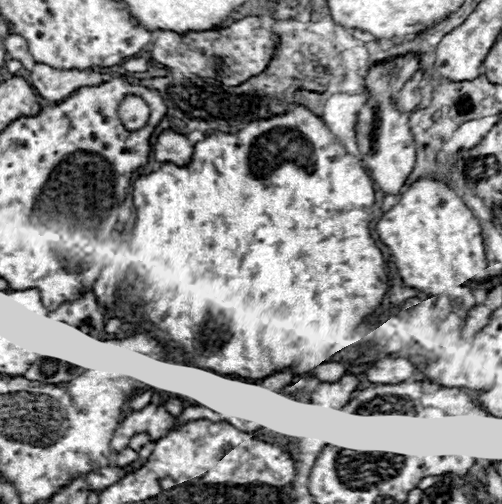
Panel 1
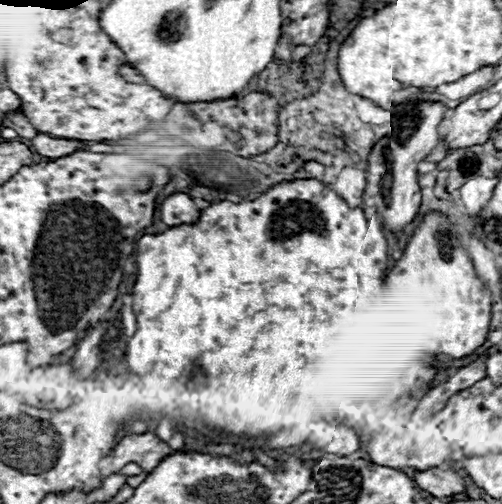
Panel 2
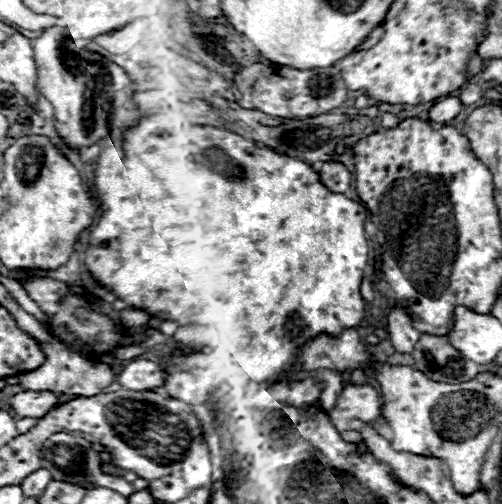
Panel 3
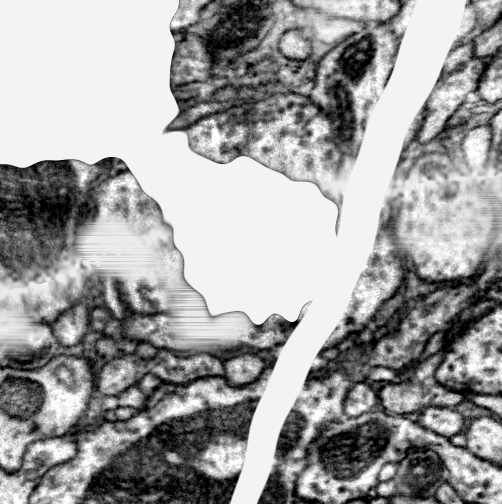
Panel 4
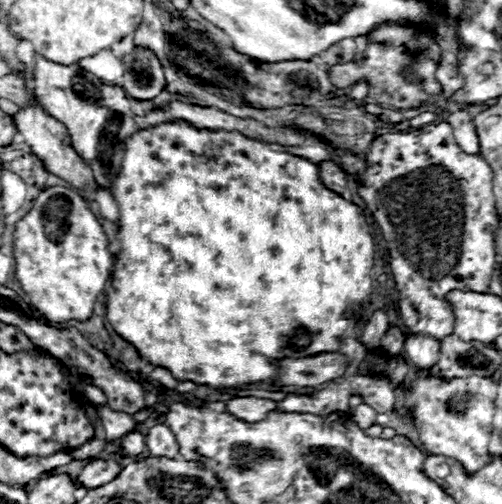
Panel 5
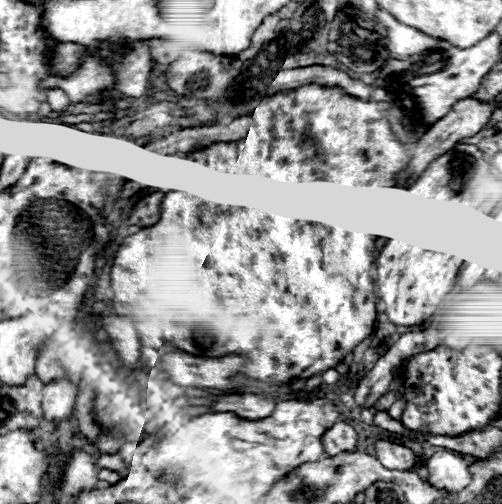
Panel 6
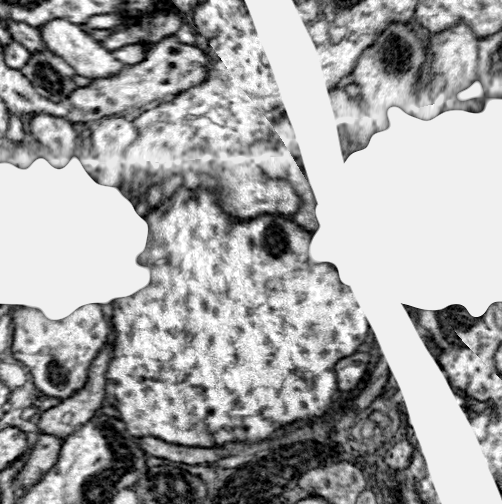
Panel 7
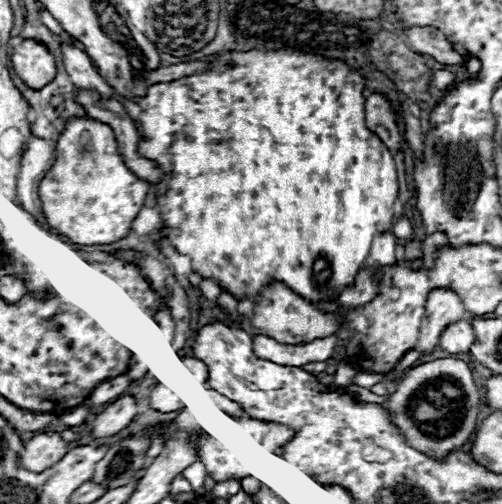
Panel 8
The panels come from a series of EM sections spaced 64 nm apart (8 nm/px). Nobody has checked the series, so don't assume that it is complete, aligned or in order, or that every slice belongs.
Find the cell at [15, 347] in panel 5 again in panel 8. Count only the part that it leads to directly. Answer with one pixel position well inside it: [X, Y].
[11, 291]

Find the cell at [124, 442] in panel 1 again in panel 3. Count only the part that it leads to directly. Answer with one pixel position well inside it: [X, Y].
[358, 403]

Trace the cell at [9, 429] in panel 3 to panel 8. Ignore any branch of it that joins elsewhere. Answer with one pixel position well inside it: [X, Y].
[40, 453]

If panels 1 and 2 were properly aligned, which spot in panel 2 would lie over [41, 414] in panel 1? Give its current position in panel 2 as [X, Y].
[36, 440]

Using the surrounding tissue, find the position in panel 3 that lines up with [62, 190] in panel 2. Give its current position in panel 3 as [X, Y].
[428, 166]

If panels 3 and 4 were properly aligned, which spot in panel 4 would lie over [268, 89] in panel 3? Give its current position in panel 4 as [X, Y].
[194, 58]

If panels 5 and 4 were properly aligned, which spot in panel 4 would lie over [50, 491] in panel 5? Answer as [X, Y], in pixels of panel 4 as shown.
[483, 429]

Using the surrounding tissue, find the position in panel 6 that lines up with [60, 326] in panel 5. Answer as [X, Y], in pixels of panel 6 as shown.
[416, 333]

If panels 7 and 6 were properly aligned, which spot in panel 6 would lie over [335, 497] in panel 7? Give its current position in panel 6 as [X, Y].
[203, 54]

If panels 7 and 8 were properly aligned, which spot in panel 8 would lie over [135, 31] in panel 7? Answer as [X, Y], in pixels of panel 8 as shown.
[193, 496]

